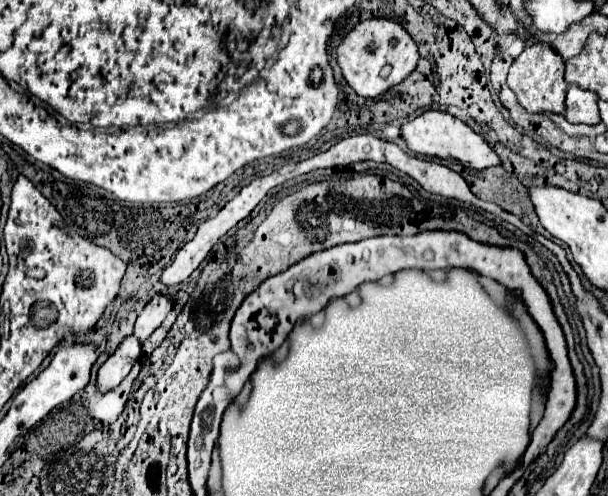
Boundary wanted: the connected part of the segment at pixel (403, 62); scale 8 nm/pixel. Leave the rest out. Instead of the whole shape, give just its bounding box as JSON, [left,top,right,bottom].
[337,19,419,99]

